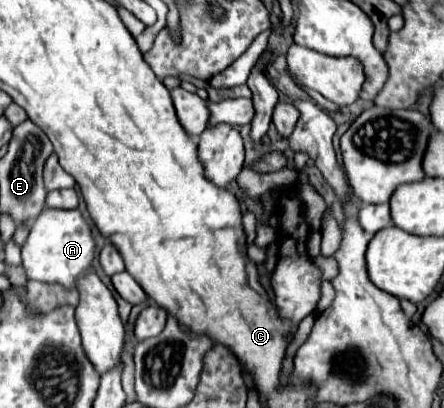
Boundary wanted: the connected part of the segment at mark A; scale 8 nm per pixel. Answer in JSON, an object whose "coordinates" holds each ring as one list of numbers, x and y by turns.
{"coordinates":[[47,208,31,224,29,238,23,252,23,268,29,280,43,284,59,284,65,290,75,290,77,280,93,272,93,262,97,258,97,244,91,234,89,224,83,220,79,210,55,210]]}

